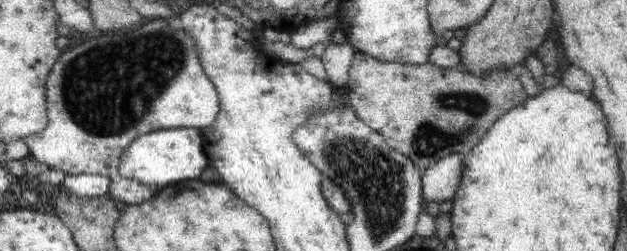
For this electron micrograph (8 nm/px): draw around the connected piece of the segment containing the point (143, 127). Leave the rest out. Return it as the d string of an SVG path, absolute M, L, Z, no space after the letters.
M156 21L142 25L136 31L90 39L90 45L84 43L72 51L68 49L70 47L62 51L60 57L54 61L44 83L44 130L20 139L28 147L28 157L68 175L106 177L109 180L106 195L118 204L136 204L151 199L159 189L130 182L120 175L119 162L129 144L140 135L154 131L209 127L217 115L216 90L196 58L194 40L182 28Z

